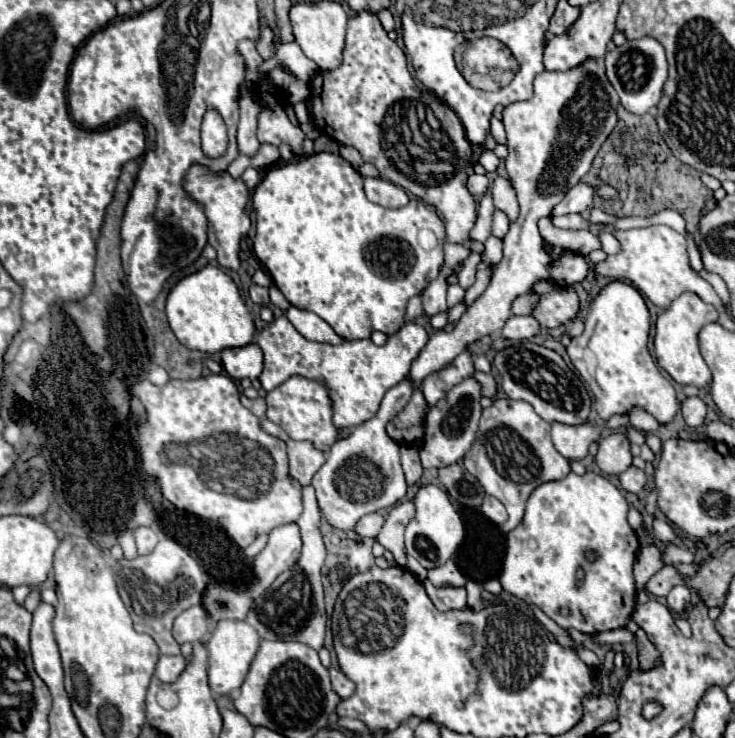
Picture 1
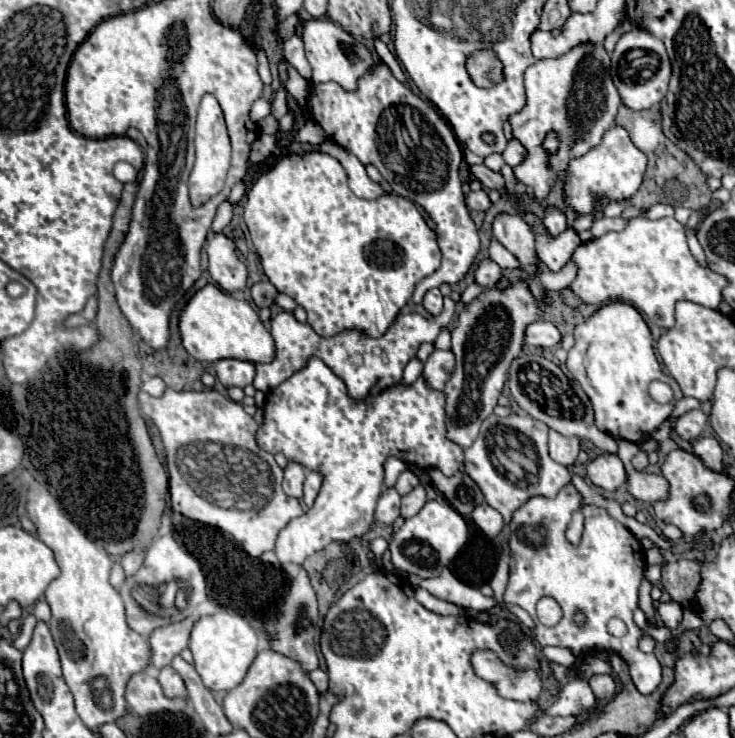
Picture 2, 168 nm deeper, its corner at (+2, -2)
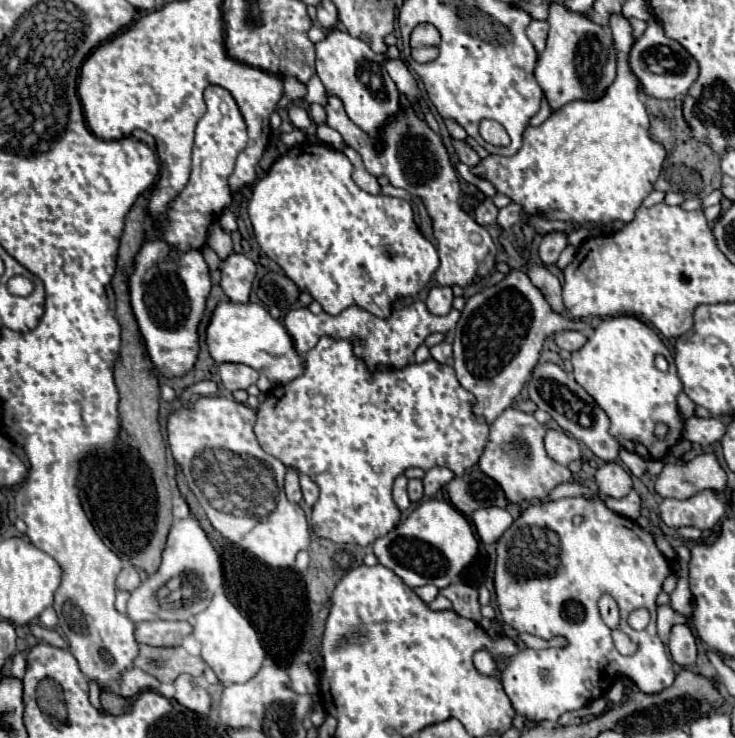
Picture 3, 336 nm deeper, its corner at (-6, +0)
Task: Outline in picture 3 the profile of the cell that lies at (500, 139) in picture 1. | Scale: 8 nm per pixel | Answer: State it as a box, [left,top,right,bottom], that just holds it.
[471,14,667,232]

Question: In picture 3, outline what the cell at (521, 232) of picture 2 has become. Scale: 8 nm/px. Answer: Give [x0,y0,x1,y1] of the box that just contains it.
[527,264,565,314]

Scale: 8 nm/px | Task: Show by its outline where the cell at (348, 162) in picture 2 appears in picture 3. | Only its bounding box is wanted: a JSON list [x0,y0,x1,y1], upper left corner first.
[343,148,379,194]

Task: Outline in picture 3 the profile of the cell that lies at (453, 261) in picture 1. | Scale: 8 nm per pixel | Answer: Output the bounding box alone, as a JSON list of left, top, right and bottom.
[425,286,453,316]

